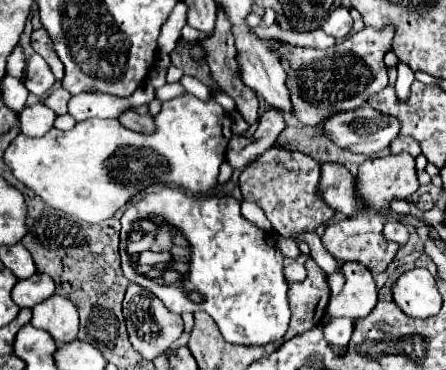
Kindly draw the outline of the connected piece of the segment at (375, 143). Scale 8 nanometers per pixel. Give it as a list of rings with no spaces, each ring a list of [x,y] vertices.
[[[363,106],[359,110],[347,110],[347,112],[337,112],[337,114],[329,116],[323,122],[323,134],[341,148],[347,148],[357,154],[373,156],[373,154],[381,152],[383,148],[387,148],[393,138],[397,138],[399,122],[391,116],[385,116],[377,110],[373,110],[371,106]]]

